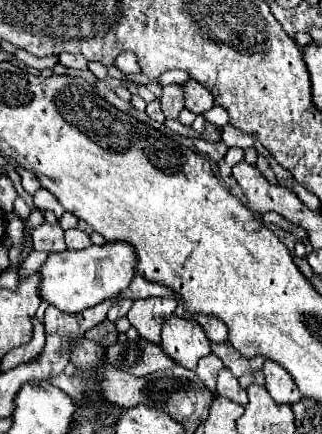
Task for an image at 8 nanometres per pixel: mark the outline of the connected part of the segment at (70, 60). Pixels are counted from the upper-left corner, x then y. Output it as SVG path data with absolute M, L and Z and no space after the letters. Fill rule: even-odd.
M59 54L59 62L67 68L87 70L87 58L81 54Z

